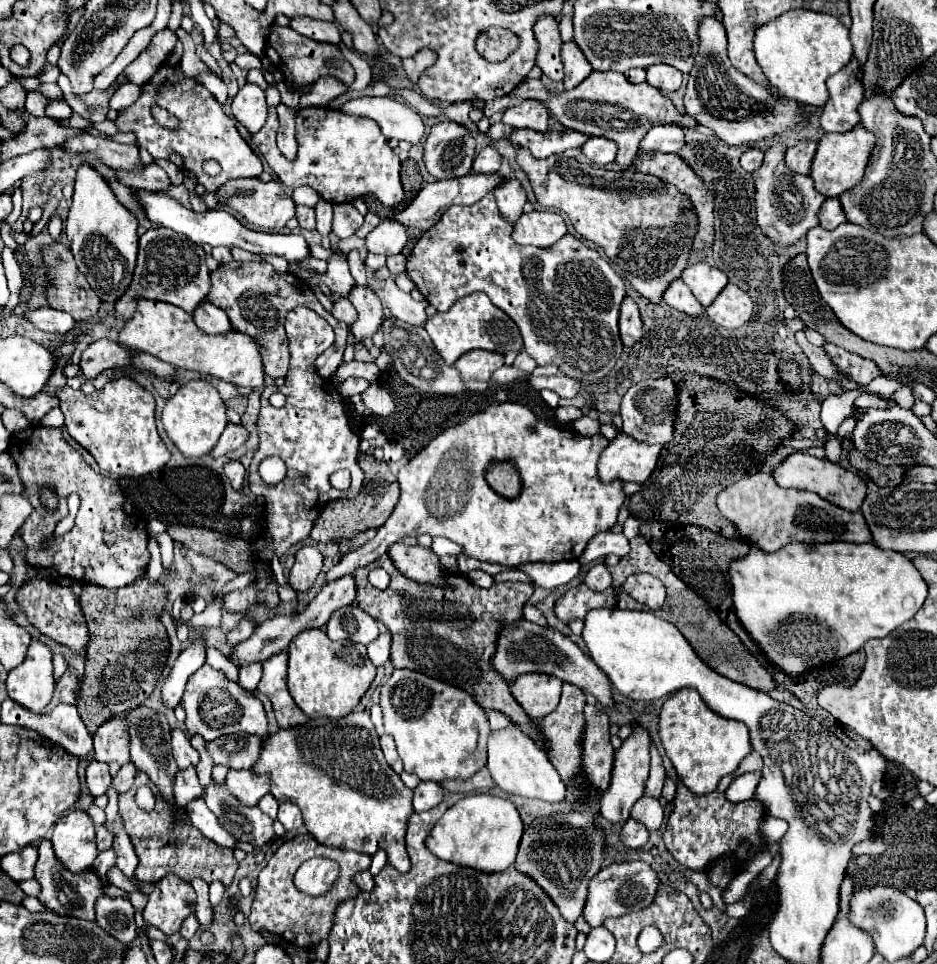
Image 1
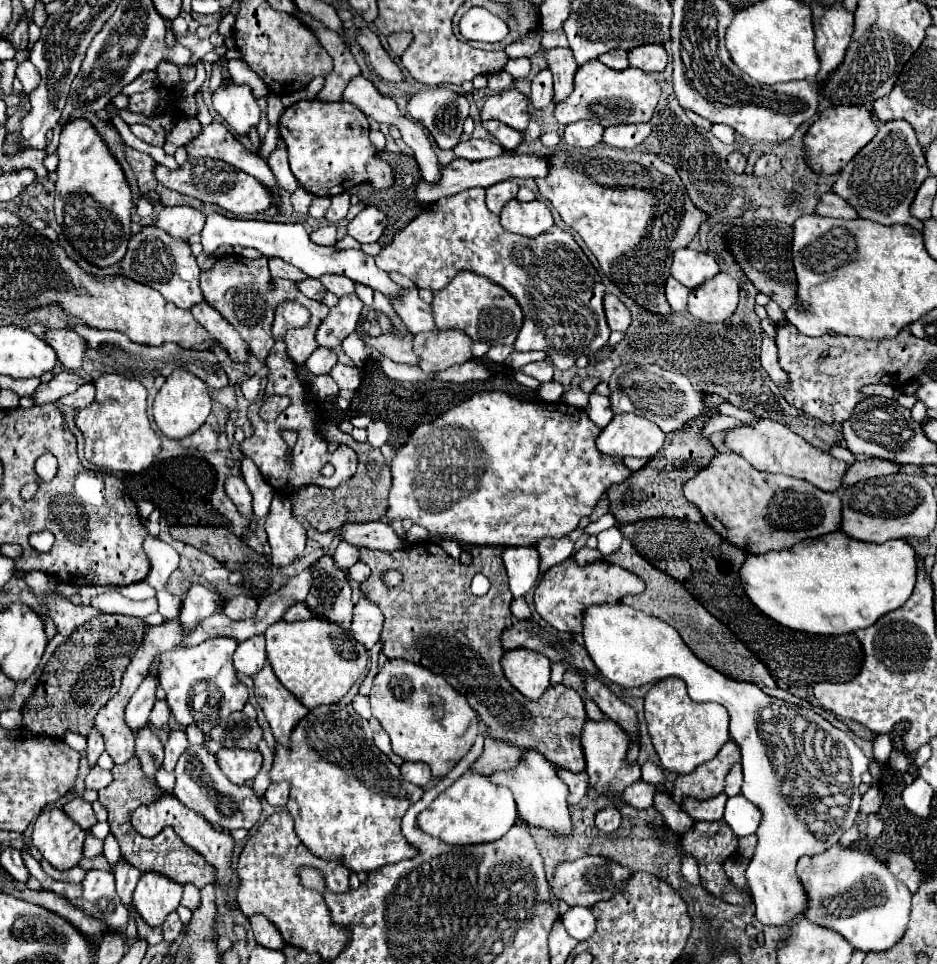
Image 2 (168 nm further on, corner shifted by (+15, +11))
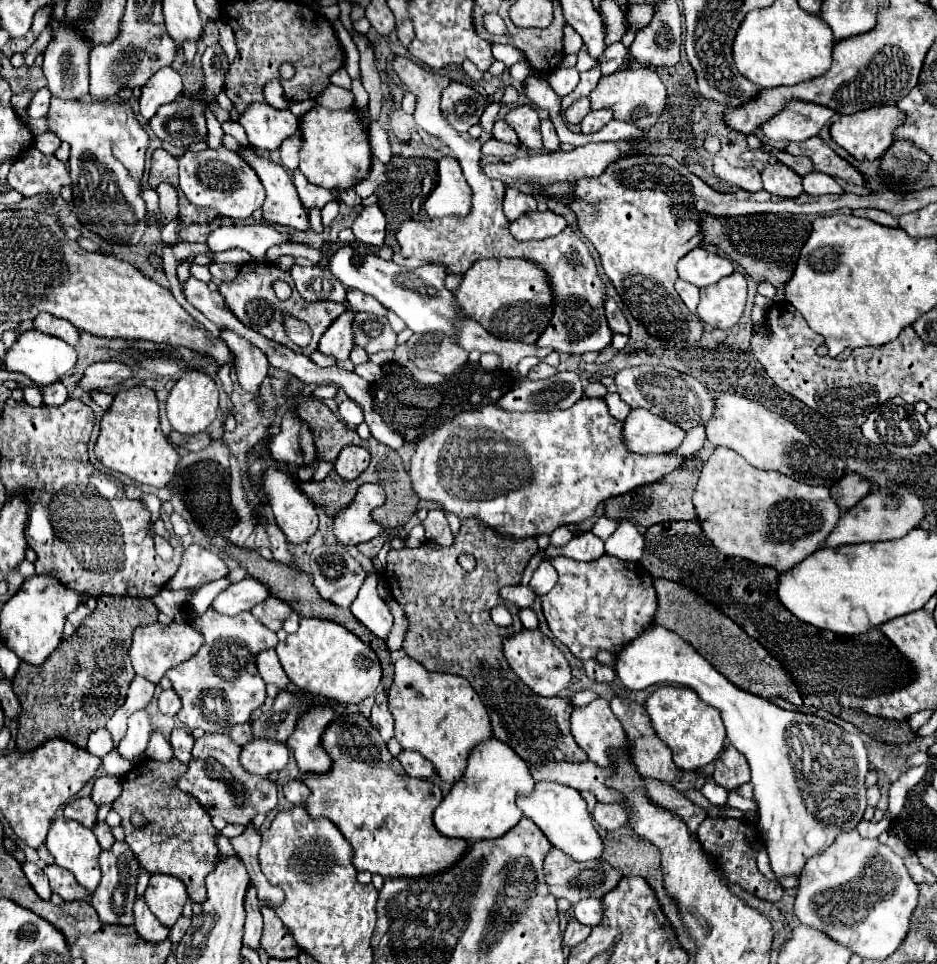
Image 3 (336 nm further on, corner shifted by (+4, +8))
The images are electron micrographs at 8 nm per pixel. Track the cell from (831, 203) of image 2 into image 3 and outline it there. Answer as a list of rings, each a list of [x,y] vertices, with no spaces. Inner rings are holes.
[[[865,208],[865,210],[859,210],[859,216],[867,218],[867,220],[873,220],[873,222],[877,222],[881,226],[897,226],[897,220],[891,214],[883,212],[883,210],[869,210],[869,208]]]

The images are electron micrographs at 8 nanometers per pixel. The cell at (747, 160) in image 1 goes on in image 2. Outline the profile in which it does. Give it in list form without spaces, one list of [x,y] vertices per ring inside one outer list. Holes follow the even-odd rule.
[[[734,151],[732,155],[728,155],[728,167],[734,171],[734,173],[744,173],[746,169],[746,157],[738,151]]]

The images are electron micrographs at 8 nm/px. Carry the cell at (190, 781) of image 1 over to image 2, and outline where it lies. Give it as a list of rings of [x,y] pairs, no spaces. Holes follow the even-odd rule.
[[[172,729],[168,735],[168,741],[164,743],[164,763],[162,765],[166,771],[174,771],[174,765],[186,747],[188,747],[186,733],[182,729]]]

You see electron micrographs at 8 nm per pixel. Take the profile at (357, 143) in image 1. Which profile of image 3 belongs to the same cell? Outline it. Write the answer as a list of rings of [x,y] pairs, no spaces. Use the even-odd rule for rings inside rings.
[[[317,104],[305,116],[301,116],[301,138],[303,146],[299,152],[299,170],[311,184],[341,192],[367,178],[371,170],[371,146],[369,130],[359,110],[329,110]]]

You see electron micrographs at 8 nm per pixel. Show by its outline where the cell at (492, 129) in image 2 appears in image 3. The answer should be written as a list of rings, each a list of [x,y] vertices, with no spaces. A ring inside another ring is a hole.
[[[497,120],[495,126],[493,126],[493,138],[501,140],[501,142],[509,142],[513,146],[519,146],[519,136],[515,134],[515,130],[511,126],[507,126],[505,120]]]

